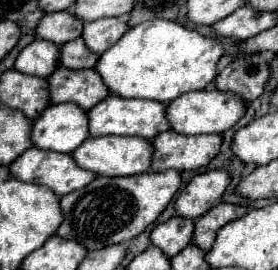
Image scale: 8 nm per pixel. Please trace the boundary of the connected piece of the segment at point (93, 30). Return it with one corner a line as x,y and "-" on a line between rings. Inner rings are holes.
104,17
98,21
90,21
84,23
84,33
82,39
86,41
86,45
90,45
90,49
98,55
102,55
106,49
110,49
130,27
120,21
118,17

